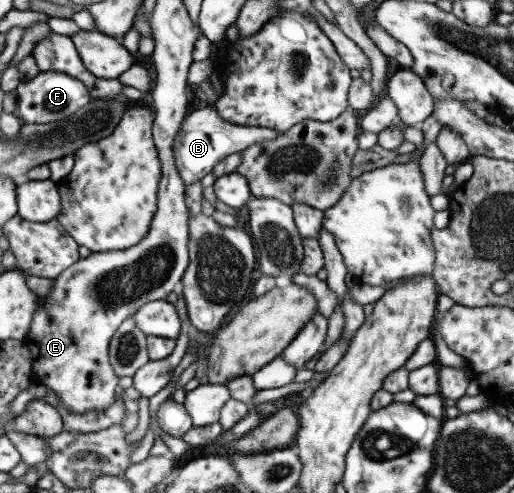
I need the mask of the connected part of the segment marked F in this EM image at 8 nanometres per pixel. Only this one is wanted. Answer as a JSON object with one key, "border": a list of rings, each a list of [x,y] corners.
{"border":[[[58,70],[38,71],[37,75],[27,83],[18,84],[16,89],[17,119],[20,124],[45,124],[69,118],[91,100],[88,90],[77,79]]]}

